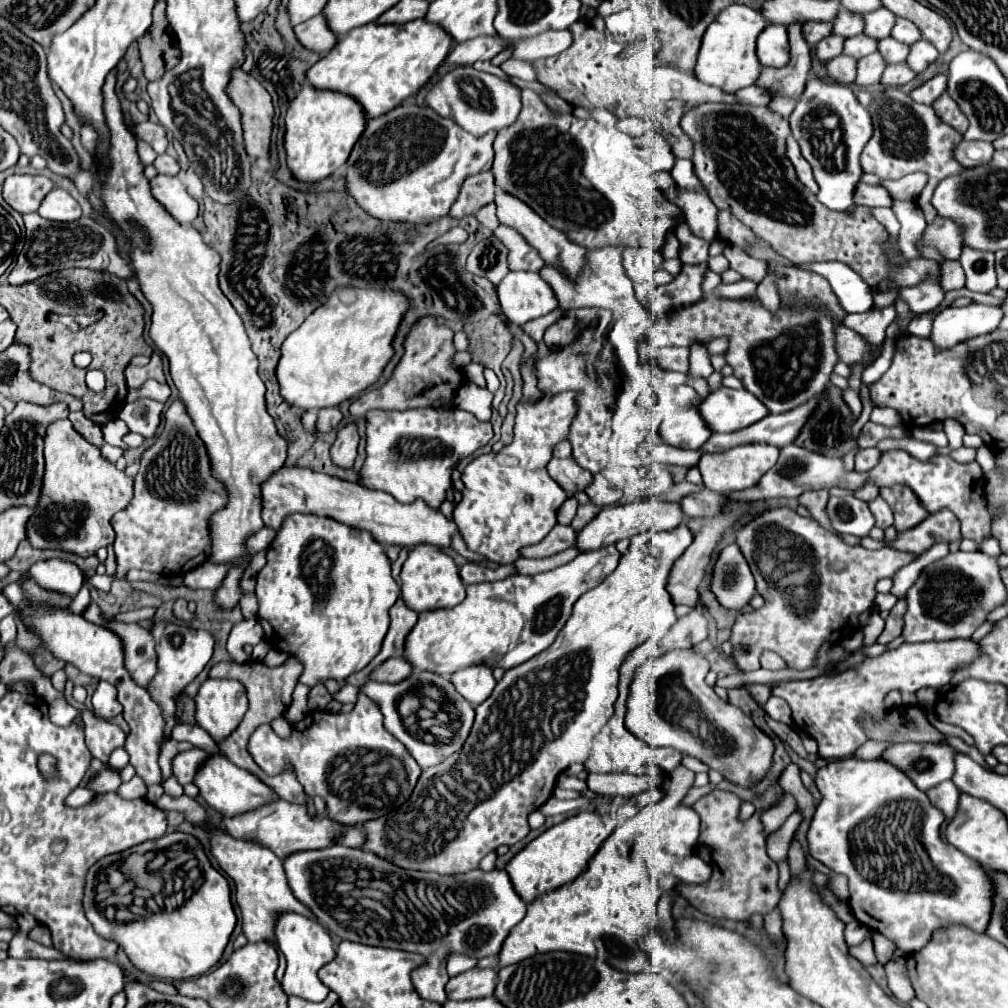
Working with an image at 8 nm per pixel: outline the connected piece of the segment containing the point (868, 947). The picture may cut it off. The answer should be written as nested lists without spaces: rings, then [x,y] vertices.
[[[873,932],[867,934],[867,938],[859,944],[851,948],[851,956],[855,956],[861,964],[877,964],[877,958],[873,954]]]

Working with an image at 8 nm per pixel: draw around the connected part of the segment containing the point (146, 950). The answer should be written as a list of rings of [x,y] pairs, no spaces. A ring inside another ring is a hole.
[[[185,832],[165,834],[161,840],[143,842],[125,852],[101,858],[87,874],[83,908],[87,908],[87,918],[97,934],[119,942],[139,970],[147,972],[151,978],[169,982],[187,980],[211,970],[223,956],[237,924],[227,878],[211,864],[201,842]],[[151,862],[165,862],[165,866],[151,868]]]

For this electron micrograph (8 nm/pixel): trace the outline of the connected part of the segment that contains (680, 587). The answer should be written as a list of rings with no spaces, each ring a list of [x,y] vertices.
[[[729,500],[729,504],[723,508],[721,514],[713,516],[713,518],[689,518],[687,520],[687,528],[693,532],[693,544],[689,546],[689,550],[685,550],[683,558],[679,558],[679,562],[675,562],[673,570],[671,570],[671,584],[669,584],[669,594],[673,598],[675,604],[687,604],[687,606],[695,606],[699,602],[699,584],[705,576],[705,568],[711,560],[711,554],[715,550],[715,546],[719,544],[719,540],[723,538],[723,534],[727,530],[733,528],[733,524],[749,512],[749,504],[739,504],[735,500]]]

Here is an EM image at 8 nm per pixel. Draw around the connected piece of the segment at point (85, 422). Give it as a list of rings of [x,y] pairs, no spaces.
[[[71,412],[69,414],[69,420],[73,422],[73,426],[75,426],[75,430],[83,436],[83,438],[87,438],[91,444],[97,444],[97,446],[103,446],[103,432],[101,432],[101,428],[97,426],[97,424],[93,424],[83,412]]]

